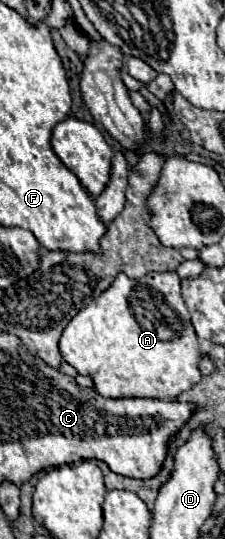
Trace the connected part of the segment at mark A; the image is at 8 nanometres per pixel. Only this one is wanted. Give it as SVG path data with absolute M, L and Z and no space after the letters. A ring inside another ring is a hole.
M120 273L114 283L90 305L86 305L64 329L60 339L60 351L80 375L88 375L94 381L94 389L102 397L152 397L152 399L174 399L188 391L202 379L198 371L200 349L190 313L180 295L180 277L172 273L146 273L140 279L130 279Z

